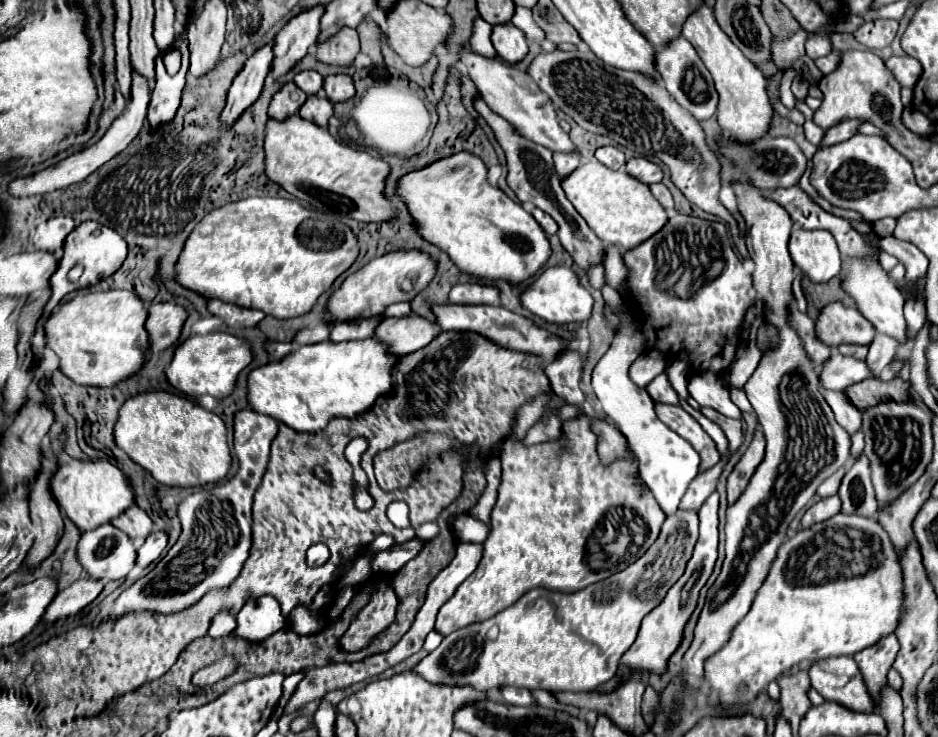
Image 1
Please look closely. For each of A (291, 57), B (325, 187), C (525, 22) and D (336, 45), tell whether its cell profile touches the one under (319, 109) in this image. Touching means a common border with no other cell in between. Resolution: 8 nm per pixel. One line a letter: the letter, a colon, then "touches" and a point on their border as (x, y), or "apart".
A: apart
B: touches (311, 121)
C: apart
D: apart

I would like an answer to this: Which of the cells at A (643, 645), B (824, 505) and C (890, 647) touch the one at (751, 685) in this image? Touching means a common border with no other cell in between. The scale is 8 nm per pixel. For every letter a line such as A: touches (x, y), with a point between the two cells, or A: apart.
A: apart
B: touches (821, 521)
C: touches (873, 644)

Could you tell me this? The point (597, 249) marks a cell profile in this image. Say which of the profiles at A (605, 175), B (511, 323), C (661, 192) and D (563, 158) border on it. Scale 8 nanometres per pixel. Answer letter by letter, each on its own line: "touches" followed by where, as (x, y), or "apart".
A: touches (579, 214)
B: apart
C: apart
D: touches (554, 165)

